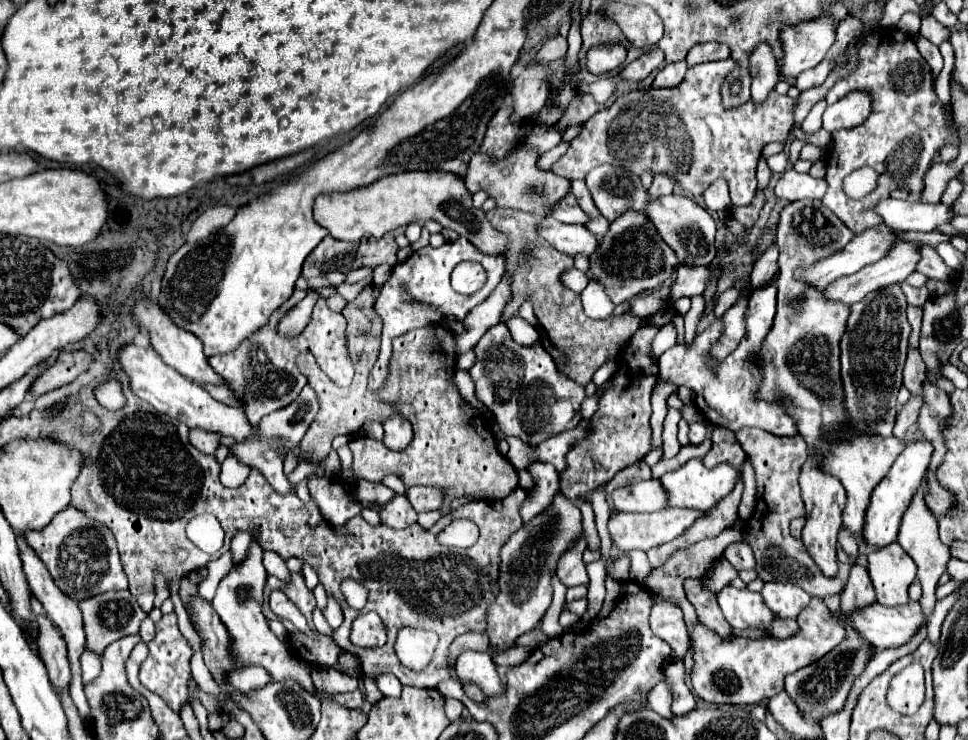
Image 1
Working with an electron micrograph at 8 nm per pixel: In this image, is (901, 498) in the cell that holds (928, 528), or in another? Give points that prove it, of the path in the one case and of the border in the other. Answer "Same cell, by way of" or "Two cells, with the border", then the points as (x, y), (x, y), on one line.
Two cells, with the border (897, 540), (897, 534), (899, 533), (904, 513), (907, 513), (908, 507), (912, 504), (912, 499), (914, 499), (917, 490), (924, 482)

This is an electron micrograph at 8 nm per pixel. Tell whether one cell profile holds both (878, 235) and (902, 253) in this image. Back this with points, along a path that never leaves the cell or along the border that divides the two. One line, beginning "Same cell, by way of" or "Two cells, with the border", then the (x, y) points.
Two cells, with the border (825, 290), (836, 279), (853, 275), (860, 271), (860, 269), (879, 261), (897, 244)

